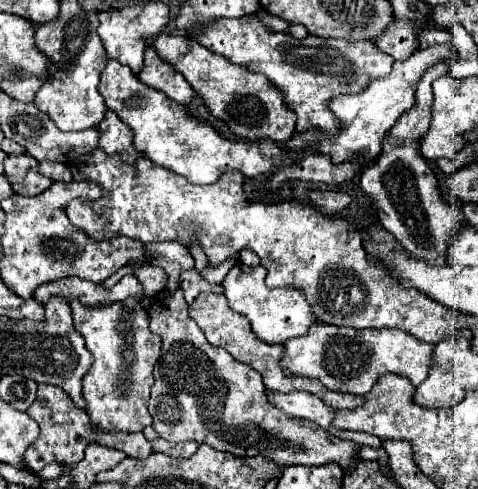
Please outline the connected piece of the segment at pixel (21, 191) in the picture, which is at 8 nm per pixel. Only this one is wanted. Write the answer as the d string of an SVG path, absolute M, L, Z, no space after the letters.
M7 155L7 161L3 165L5 175L9 177L17 195L39 195L55 183L37 171L39 161L31 155Z

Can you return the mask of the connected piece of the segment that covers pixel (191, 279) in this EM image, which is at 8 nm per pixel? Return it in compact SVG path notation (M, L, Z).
M183 271L181 273L181 289L185 293L187 303L193 303L193 299L201 293L201 291L211 291L211 293L223 293L221 285L211 285L207 283L203 277L199 277L199 273L195 271Z

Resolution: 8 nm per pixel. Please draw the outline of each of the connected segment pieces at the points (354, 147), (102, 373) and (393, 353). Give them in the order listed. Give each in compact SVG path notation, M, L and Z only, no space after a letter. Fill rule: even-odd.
M453 41L443 43L443 45L435 45L435 47L427 47L427 49L417 49L405 61L395 61L393 71L387 77L373 79L369 83L369 87L359 95L335 97L329 103L329 109L341 121L341 131L337 135L325 135L325 133L321 133L317 129L309 129L307 133L295 133L287 141L287 147L297 151L307 143L315 151L331 155L333 163L353 161L357 155L361 155L361 159L365 159L365 161L377 159L379 153L381 153L381 141L383 141L385 133L395 125L395 121L407 109L411 109L411 105L415 105L415 85L419 83L419 77L423 77L423 73L429 67L433 67L435 63L441 63L441 61L455 61L455 45L453 45Z
M71 299L73 327L83 335L87 349L95 357L93 367L83 377L83 397L87 401L87 415L97 429L137 433L151 426L153 419L147 411L149 389L153 385L153 367L159 359L159 335L149 331L143 301L127 299L111 305L87 307Z
M317 321L311 325L307 335L285 341L283 371L289 375L303 375L319 379L331 391L365 395L385 373L399 373L419 385L427 379L431 369L431 343L423 343L399 329L353 329L337 327ZM367 361L367 363L365 363Z

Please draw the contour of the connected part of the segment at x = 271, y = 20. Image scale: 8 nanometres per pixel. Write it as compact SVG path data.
M263 9L259 11L259 15L261 15L261 19L267 23L269 29L273 29L273 31L281 31L281 33L287 31L287 21L283 21L283 19L279 19L279 17L273 17L273 15L267 15Z

